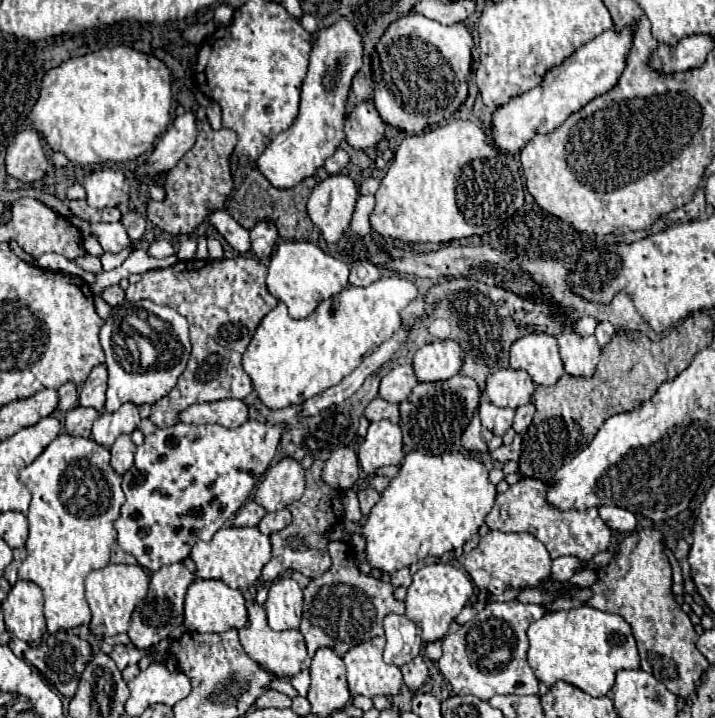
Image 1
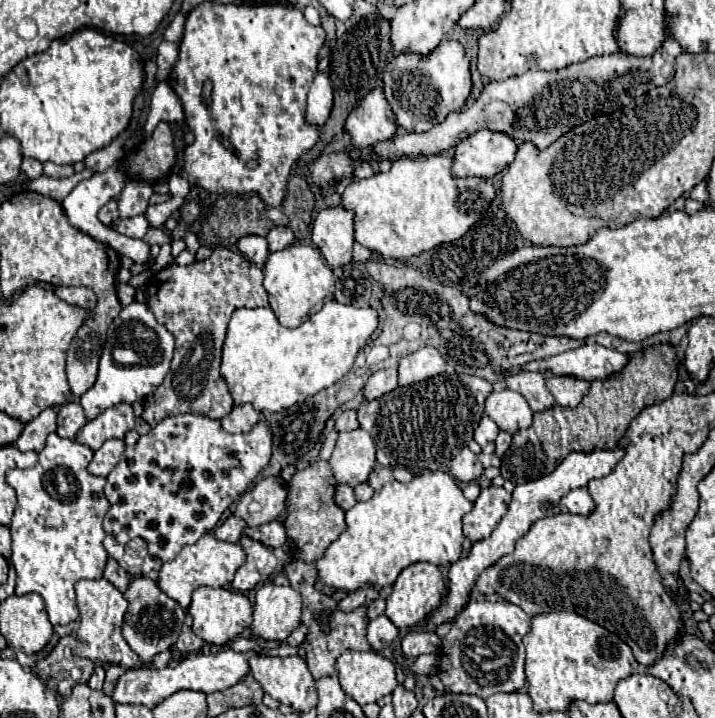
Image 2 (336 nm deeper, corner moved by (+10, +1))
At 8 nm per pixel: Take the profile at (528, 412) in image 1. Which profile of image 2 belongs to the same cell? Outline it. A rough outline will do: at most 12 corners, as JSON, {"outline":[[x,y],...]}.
{"outline":[[500,431],[496,445],[496,455],[502,457],[504,451],[510,447],[512,435]]}

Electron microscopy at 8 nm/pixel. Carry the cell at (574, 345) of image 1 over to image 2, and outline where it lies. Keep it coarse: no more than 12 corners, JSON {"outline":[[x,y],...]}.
{"outline":[[546,375],[546,387],[562,407],[576,407],[590,383]]}

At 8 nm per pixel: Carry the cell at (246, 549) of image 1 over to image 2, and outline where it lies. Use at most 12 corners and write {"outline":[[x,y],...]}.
{"outline":[[206,533],[164,563],[156,583],[188,609],[196,587],[226,587],[238,543]]}

